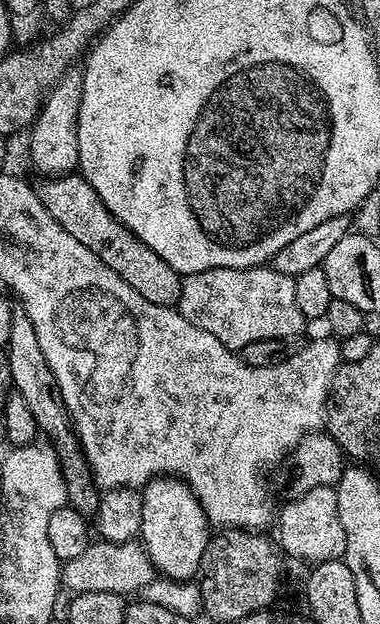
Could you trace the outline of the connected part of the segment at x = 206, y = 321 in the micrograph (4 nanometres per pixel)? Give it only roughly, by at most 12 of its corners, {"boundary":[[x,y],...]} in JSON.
{"boundary":[[267,265],[183,275],[183,318],[240,352],[292,340],[295,278]]}

